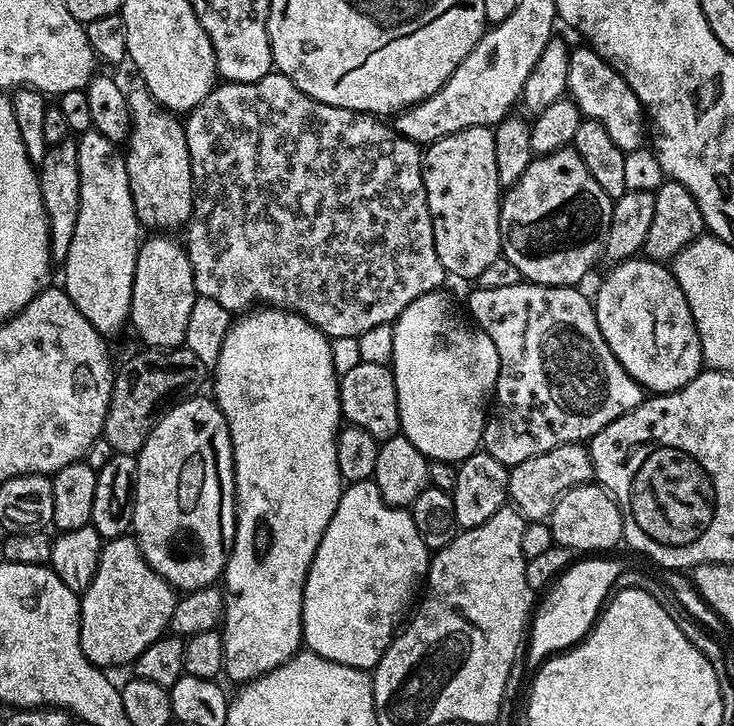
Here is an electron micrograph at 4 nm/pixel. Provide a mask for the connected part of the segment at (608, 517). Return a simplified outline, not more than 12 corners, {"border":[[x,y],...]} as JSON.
{"border":[[595,482],[562,493],[553,541],[604,554],[624,539],[616,499]]}

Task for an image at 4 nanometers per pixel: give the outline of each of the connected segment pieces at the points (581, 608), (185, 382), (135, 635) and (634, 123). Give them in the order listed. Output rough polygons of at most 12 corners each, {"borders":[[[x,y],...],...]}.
{"borders":[[[623,563],[570,564],[533,615],[532,670],[573,647],[599,617]],[[150,348],[115,369],[102,438],[136,456],[205,387],[193,350]],[[131,535],[80,596],[80,645],[113,670],[165,635],[177,589]],[[590,46],[573,47],[567,95],[625,154],[646,109]]]}

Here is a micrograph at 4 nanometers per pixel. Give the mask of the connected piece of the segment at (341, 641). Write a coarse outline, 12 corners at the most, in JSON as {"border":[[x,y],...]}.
{"border":[[349,483],[303,647],[375,669],[428,575],[411,511]]}

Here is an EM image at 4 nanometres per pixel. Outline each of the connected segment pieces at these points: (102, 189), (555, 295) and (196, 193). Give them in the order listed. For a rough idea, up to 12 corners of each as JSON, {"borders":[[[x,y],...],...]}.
{"borders":[[[80,136],[62,287],[101,336],[132,315],[142,229],[125,153]],[[579,287],[473,288],[483,451],[587,442],[646,399]],[[273,70],[183,125],[197,296],[392,324],[422,148]]]}

